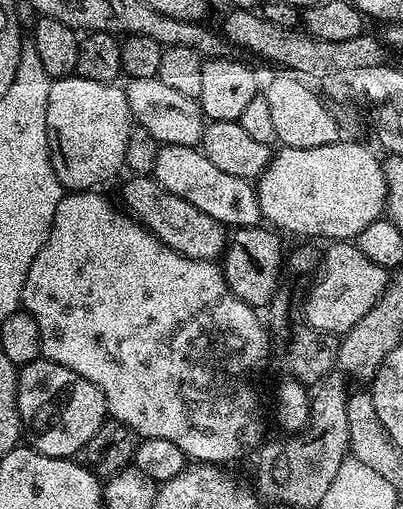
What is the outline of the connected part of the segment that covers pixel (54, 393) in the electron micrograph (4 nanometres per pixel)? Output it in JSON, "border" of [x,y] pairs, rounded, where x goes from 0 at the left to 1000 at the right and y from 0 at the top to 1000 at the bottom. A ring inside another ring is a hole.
{"border":[[[117,705],[87,709],[47,727],[40,745],[40,790],[45,792],[50,825],[65,831],[55,851],[67,872],[104,894],[124,894],[127,898],[186,900],[270,817],[253,768],[243,768],[243,760],[233,760],[233,752],[223,752],[223,745],[203,745],[203,737],[174,729],[174,721],[154,721]]]}

